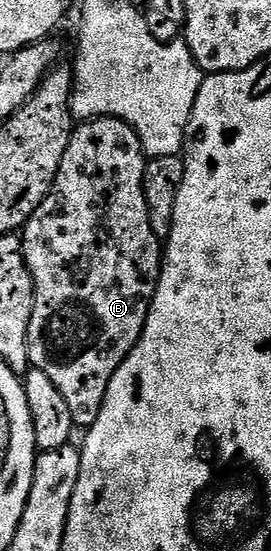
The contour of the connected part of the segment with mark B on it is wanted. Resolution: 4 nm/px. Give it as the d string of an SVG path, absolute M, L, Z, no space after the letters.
M93 117L91 121L77 124L72 131L69 146L62 156L61 166L58 167L57 177L53 181L53 187L33 213L22 230L24 243L24 258L26 267L32 276L32 282L36 288L36 302L32 308L30 319L30 331L28 332L28 360L31 368L46 371L50 379L54 379L54 387L62 391L62 399L66 399L66 407L70 407L73 426L82 427L81 430L91 429L102 411L102 403L106 399L106 391L110 387L110 379L122 367L124 360L130 355L130 351L140 342L140 336L144 330L144 324L148 318L148 312L152 306L152 300L156 289L160 285L160 271L162 268L162 241L156 236L154 227L150 223L150 211L146 201L144 190L144 176L149 158L144 152L140 136L135 127L126 124L117 117Z

